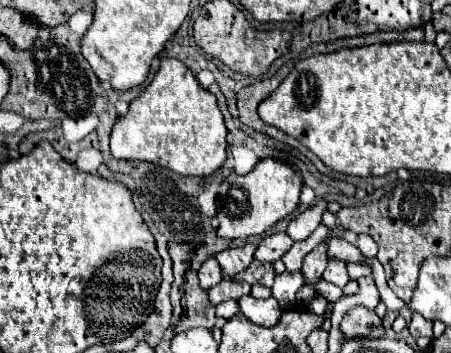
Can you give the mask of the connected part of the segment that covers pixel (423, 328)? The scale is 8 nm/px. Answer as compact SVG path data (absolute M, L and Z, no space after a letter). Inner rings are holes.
M413 313L413 319L409 323L409 333L413 337L433 337L431 327L433 327L431 321L427 321L425 317L421 317L419 313Z

